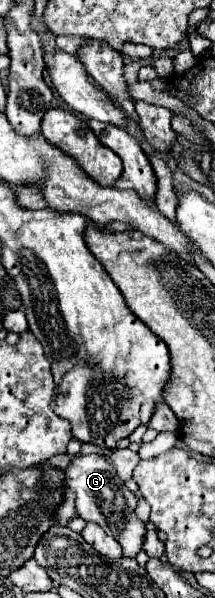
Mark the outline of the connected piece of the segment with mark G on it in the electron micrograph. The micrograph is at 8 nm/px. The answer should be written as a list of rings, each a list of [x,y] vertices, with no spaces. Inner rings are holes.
[[[86,454],[86,456],[74,458],[70,462],[70,466],[66,468],[66,484],[76,494],[76,512],[78,512],[78,516],[84,518],[86,522],[100,524],[110,536],[114,536],[118,540],[118,544],[124,550],[124,556],[134,558],[142,548],[146,530],[134,514],[136,496],[126,488],[124,480],[118,478],[116,468],[106,460],[106,456]]]

